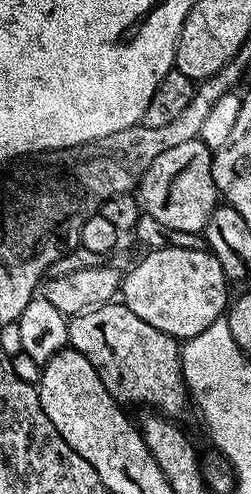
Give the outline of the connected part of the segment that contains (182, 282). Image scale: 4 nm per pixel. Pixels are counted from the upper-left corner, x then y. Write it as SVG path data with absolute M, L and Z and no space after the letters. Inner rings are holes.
M181 247L154 249L122 277L122 301L138 319L150 323L163 333L187 339L206 331L210 323L221 320L230 304L230 282L222 271L222 263L204 250L182 250Z

